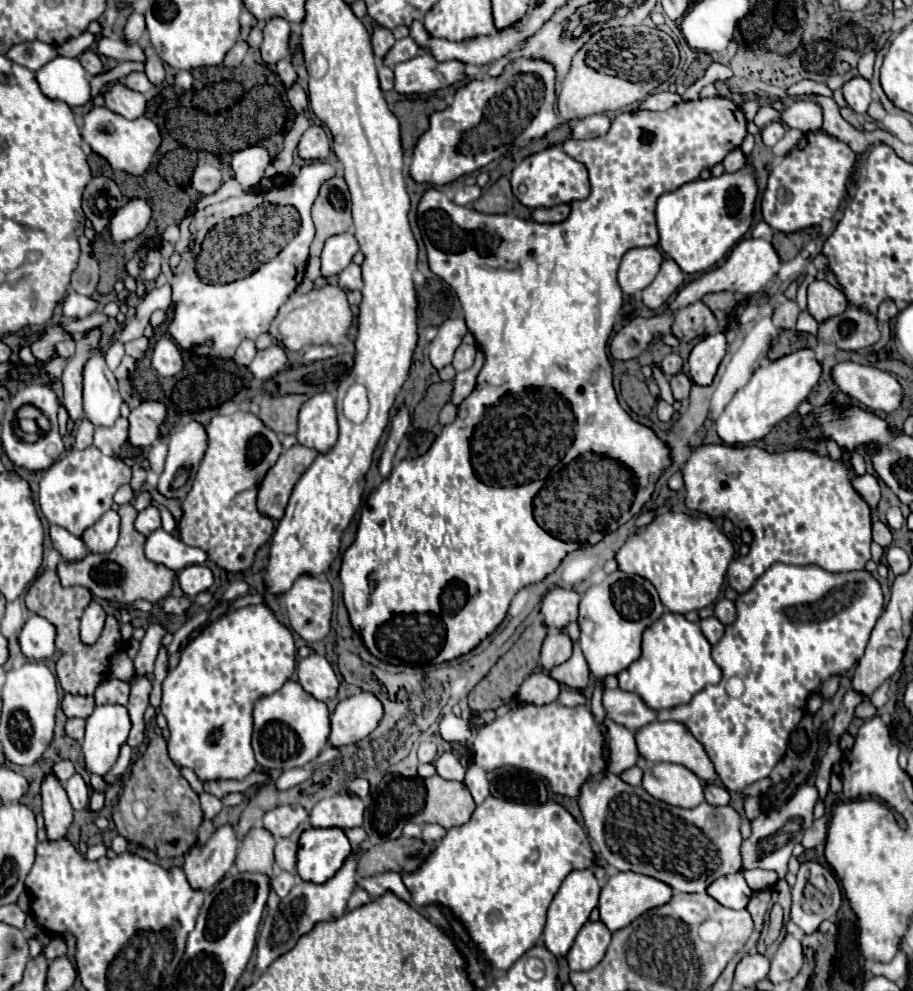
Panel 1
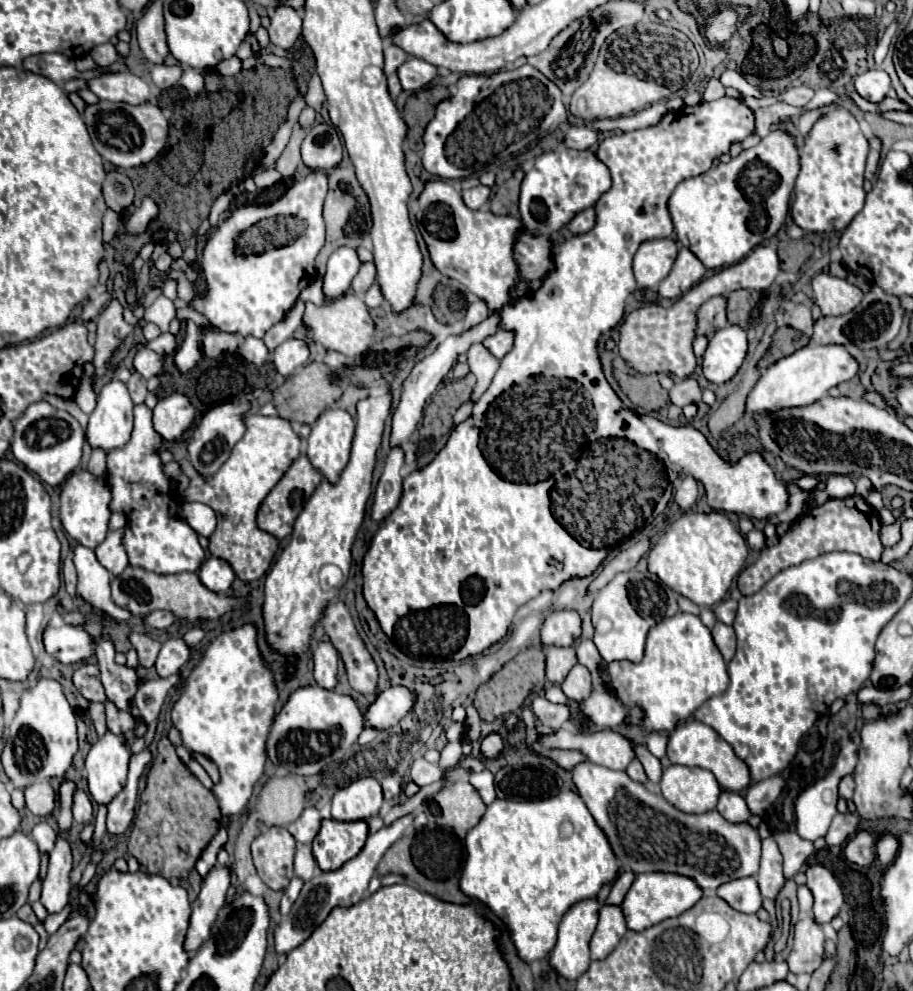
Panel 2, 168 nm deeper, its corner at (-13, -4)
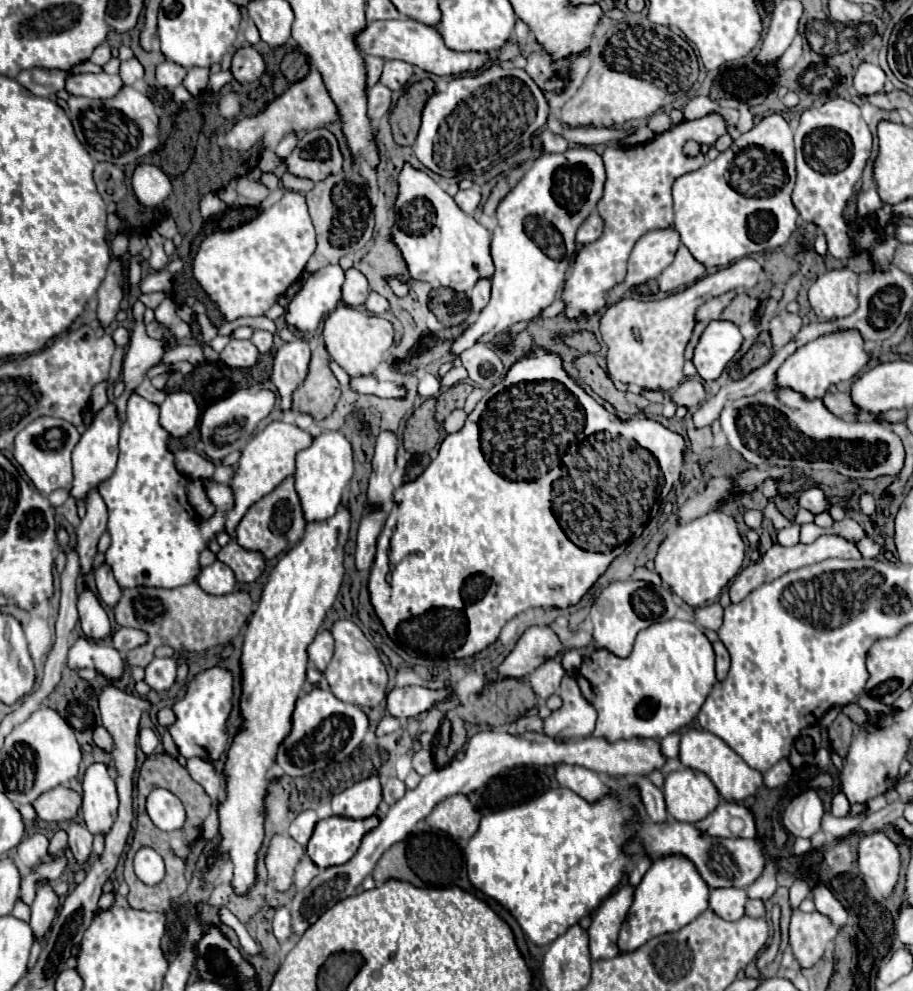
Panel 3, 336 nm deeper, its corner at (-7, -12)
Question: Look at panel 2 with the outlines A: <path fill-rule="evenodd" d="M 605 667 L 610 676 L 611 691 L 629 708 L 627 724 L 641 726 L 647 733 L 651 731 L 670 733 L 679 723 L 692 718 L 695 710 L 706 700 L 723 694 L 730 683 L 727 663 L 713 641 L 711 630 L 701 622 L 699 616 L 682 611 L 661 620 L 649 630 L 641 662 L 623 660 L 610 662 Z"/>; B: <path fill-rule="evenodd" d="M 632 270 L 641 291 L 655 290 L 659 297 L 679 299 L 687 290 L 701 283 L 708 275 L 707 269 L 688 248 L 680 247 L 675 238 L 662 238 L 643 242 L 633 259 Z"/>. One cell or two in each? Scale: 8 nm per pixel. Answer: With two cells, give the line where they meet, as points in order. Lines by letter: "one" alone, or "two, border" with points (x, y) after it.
A: one
B: two, border (680, 247), (668, 273), (655, 289)

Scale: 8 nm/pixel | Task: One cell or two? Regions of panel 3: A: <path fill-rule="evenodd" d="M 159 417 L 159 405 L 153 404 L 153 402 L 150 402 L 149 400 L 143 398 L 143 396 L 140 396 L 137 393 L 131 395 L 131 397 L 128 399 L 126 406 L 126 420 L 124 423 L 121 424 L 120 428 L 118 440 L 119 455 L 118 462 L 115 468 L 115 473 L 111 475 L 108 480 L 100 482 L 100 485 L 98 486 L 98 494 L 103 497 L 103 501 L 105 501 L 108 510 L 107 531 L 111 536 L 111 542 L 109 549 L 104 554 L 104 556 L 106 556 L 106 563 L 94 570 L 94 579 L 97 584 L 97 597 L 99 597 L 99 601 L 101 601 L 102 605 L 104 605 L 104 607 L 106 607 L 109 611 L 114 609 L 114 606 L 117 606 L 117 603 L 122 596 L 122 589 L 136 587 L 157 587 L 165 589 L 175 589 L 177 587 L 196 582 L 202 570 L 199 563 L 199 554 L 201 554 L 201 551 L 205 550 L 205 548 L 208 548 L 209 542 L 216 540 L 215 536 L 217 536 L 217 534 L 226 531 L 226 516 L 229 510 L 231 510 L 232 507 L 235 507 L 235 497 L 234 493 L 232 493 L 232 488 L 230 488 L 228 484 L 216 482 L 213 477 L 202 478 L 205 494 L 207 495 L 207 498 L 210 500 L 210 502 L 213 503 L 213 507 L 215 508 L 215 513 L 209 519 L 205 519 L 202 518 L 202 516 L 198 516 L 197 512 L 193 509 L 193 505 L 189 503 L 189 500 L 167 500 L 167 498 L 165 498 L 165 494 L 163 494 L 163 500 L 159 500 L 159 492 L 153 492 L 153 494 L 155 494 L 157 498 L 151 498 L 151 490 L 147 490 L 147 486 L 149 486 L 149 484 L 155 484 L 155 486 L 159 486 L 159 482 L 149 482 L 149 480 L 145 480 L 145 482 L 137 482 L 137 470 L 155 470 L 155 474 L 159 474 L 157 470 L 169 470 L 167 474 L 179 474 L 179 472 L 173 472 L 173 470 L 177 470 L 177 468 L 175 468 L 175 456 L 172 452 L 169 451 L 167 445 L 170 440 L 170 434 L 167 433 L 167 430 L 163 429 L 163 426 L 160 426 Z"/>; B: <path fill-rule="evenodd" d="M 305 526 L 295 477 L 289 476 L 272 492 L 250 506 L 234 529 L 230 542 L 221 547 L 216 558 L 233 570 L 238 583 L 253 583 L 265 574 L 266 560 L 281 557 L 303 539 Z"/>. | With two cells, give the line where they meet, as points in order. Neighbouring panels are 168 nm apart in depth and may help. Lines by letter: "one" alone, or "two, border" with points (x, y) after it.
A: two, border (106, 563), (114, 579), (122, 588)
B: two, border (232, 534), (234, 539), (244, 549), (257, 551), (266, 559)

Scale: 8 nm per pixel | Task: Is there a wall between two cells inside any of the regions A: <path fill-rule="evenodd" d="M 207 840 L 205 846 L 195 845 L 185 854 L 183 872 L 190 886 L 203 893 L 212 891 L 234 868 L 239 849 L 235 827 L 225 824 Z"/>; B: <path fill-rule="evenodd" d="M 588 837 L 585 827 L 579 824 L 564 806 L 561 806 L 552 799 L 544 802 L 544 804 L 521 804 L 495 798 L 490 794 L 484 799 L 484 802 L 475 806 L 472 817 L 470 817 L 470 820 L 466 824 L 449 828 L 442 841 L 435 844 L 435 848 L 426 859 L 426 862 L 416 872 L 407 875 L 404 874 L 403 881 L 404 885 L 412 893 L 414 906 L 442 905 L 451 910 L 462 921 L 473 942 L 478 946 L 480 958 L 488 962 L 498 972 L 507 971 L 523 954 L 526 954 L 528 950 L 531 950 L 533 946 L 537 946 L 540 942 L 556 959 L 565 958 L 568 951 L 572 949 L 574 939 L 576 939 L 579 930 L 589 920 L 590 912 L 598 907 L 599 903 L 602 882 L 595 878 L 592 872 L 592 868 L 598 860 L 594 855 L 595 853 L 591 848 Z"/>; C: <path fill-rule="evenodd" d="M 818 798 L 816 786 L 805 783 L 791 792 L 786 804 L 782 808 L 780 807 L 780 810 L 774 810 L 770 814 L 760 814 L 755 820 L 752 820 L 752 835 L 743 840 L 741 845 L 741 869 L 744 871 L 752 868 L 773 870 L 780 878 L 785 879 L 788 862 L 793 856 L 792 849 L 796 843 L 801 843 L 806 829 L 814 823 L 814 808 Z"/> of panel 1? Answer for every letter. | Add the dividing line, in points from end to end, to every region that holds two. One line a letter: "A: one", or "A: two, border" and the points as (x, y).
A: one
B: two, border (591, 869), (574, 869), (561, 882), (547, 907), (541, 941)
C: one

